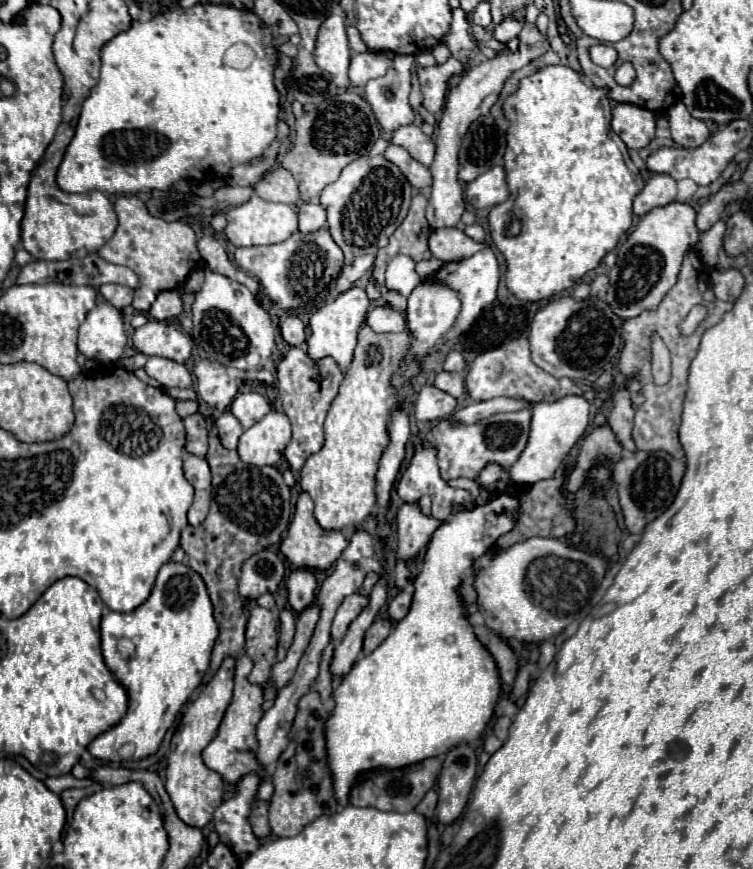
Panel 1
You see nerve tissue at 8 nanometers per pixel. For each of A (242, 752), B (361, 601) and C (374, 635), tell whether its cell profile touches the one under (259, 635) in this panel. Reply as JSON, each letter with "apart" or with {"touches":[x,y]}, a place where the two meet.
{"A":{"touches":[250,672]},"B":"apart","C":"apart"}

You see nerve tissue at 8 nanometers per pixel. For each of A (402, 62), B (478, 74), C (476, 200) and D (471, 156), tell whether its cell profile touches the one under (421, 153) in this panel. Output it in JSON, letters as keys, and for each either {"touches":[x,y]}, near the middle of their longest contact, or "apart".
{"A":{"touches":[403,125]},"B":{"touches":[435,152]},"C":"apart","D":"apart"}

